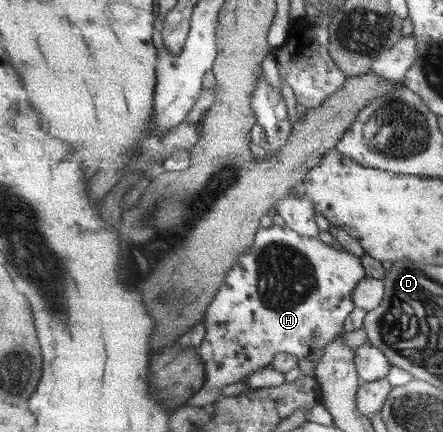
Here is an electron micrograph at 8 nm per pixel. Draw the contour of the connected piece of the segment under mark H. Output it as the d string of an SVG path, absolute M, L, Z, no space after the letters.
M287 225L259 229L254 244L242 253L239 261L230 269L216 298L210 303L204 322L207 335L198 348L199 356L205 362L207 377L203 387L187 404L212 407L224 397L226 386L242 383L247 376L268 368L275 356L284 352L297 358L303 376L314 377L317 363L321 360L314 352L324 350L337 334L344 332L344 320L356 308L354 287L366 277L360 259L343 247L332 247L318 238L302 236Z

